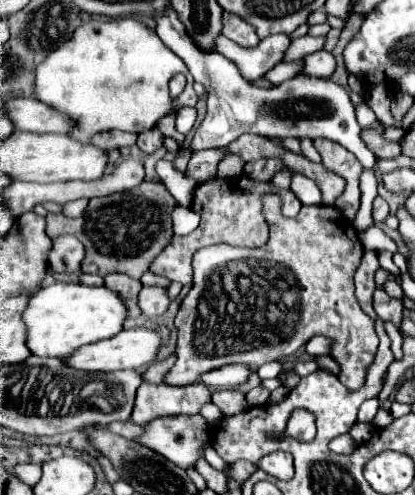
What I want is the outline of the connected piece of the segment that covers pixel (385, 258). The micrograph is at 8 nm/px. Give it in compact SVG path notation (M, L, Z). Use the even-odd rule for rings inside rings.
M380 250L378 252L378 260L380 260L380 266L390 272L390 274L398 274L398 266L392 262L392 254L386 252L386 250Z

